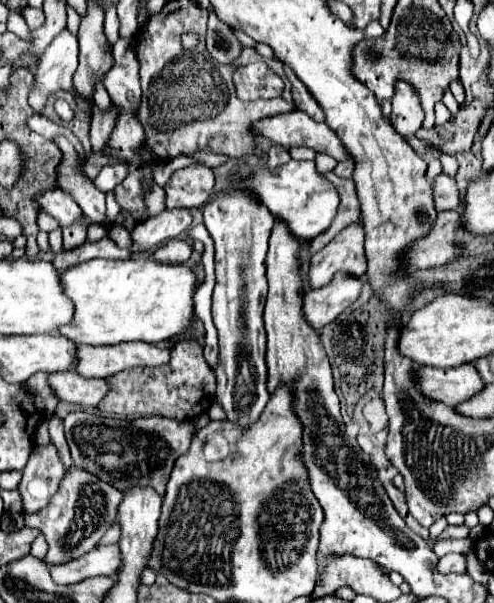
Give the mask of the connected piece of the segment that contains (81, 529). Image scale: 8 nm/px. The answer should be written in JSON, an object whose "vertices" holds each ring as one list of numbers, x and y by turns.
{"vertices":[[73,467,71,471,67,471,63,483,59,485,59,491,51,497,49,505,41,509,39,513,25,515,23,519,27,527,39,529,47,539,49,551,43,561,47,565,59,565,59,563,83,557,87,551,95,549,101,535,115,523,117,507,121,499,123,499,121,491,113,489,111,485,93,477,91,473,79,467]]}

